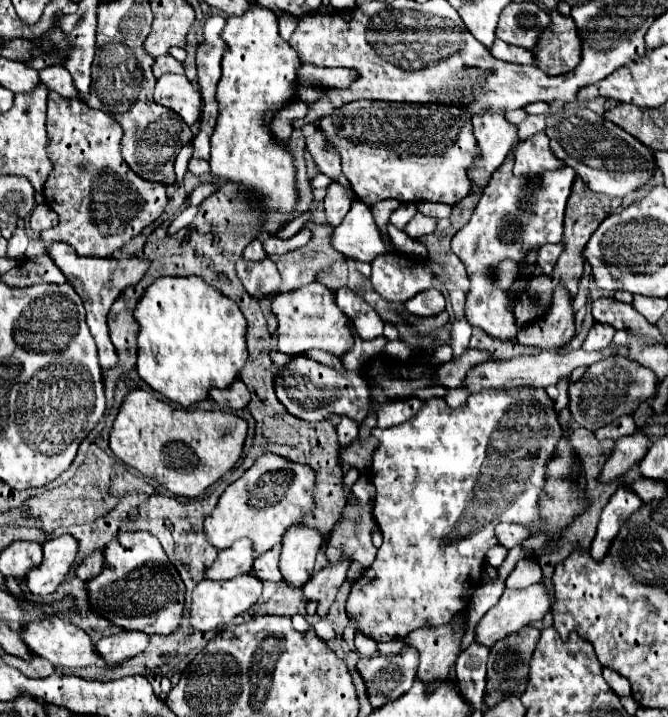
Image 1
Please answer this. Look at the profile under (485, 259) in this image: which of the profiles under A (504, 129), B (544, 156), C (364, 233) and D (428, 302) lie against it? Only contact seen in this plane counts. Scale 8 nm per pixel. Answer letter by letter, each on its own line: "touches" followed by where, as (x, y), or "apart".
A: touches (493, 173)
B: touches (517, 173)
C: apart
D: apart

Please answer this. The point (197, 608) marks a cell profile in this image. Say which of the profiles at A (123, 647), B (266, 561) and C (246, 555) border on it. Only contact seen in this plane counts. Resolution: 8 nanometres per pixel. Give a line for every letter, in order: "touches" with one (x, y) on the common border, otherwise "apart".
A: apart
B: touches (256, 577)
C: touches (226, 579)

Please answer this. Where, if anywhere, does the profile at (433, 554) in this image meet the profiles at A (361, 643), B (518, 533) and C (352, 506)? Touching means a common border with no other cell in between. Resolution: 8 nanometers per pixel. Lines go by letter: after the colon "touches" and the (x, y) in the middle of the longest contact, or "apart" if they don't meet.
A: touches (367, 636)
B: touches (507, 521)
C: touches (374, 500)

